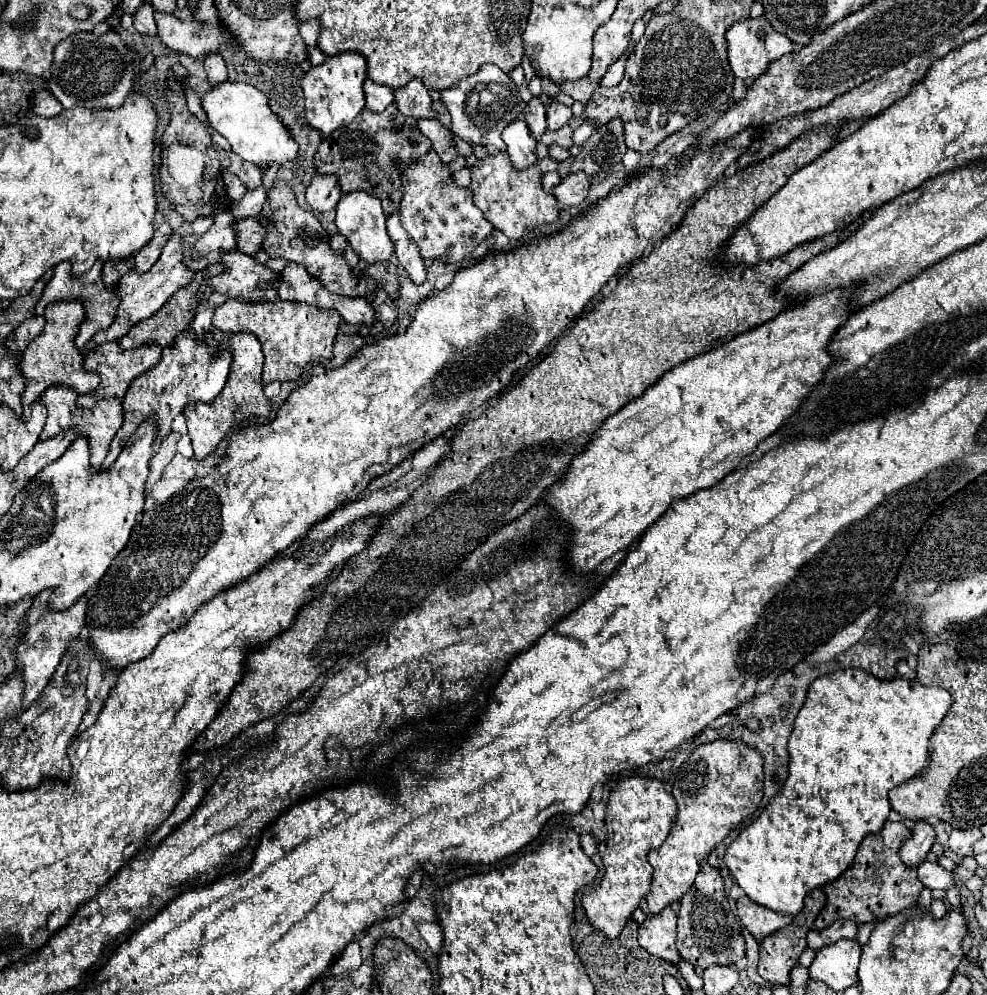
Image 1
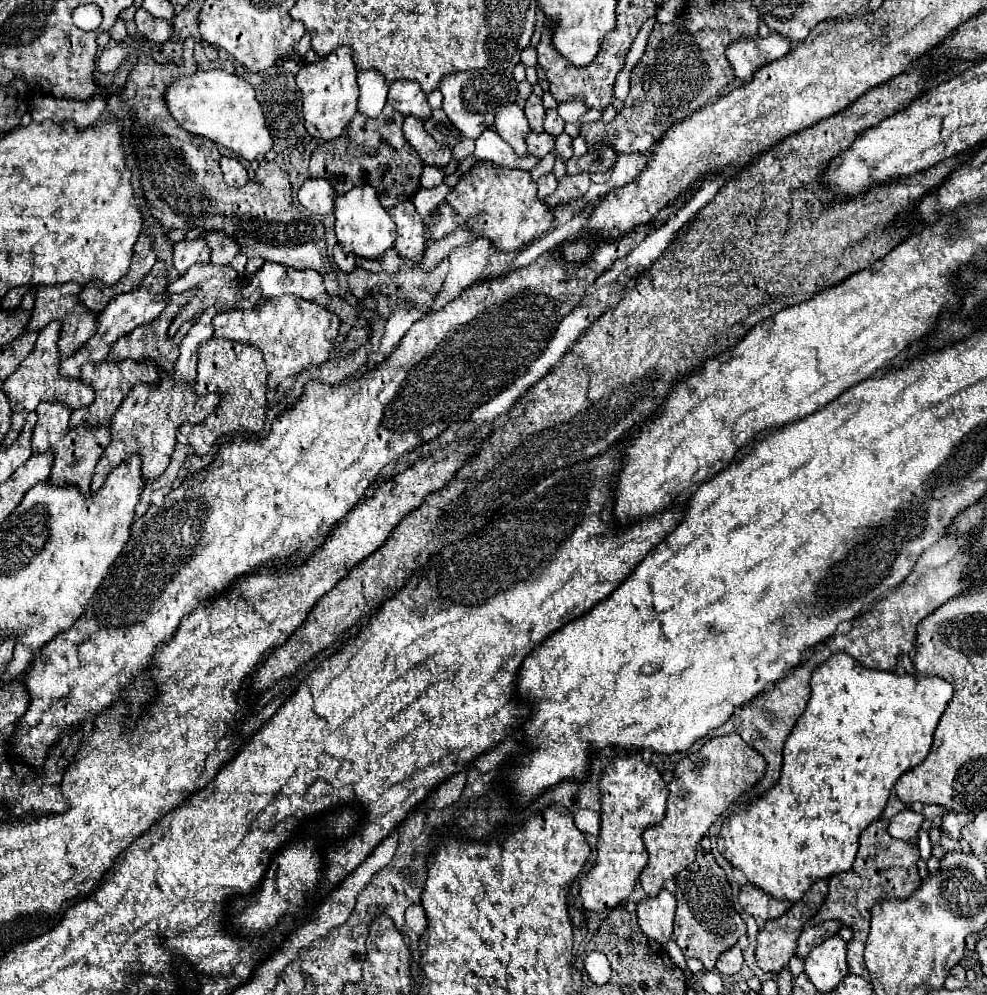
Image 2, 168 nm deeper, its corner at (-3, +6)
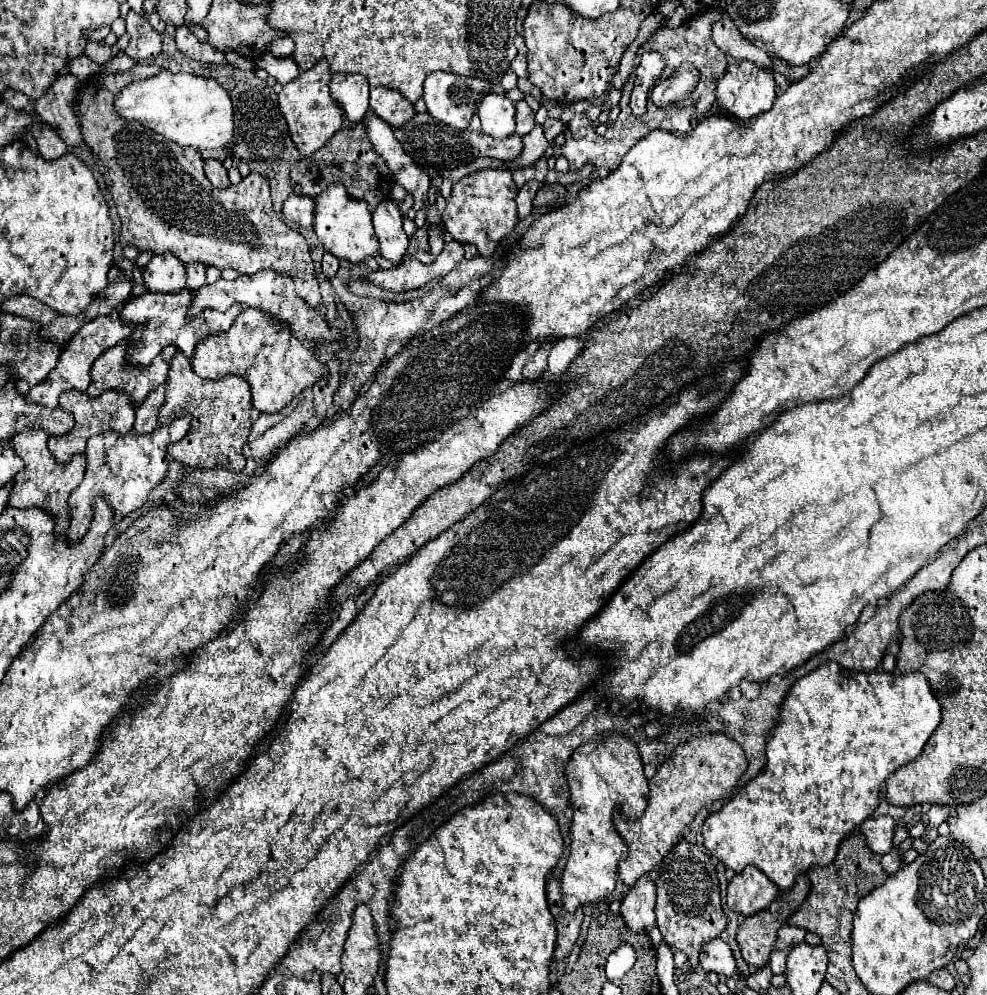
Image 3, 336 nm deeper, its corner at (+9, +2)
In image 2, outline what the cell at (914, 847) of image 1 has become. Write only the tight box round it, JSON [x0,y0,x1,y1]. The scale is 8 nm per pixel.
[889,809,925,843]

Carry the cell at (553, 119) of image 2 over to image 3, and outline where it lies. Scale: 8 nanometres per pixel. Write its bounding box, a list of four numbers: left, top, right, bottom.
[505,125,549,171]

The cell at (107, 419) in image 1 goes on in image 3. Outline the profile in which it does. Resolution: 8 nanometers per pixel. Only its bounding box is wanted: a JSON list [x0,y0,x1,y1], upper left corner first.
[7,429,85,535]

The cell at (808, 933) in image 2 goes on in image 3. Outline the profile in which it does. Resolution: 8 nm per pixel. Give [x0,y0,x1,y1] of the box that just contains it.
[769,925,805,975]

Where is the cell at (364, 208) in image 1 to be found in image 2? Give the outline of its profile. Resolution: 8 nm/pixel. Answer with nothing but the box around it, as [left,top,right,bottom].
[335,185,395,259]

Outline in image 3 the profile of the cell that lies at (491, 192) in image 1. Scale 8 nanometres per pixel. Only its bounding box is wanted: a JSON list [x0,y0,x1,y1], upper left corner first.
[443,169,517,257]

